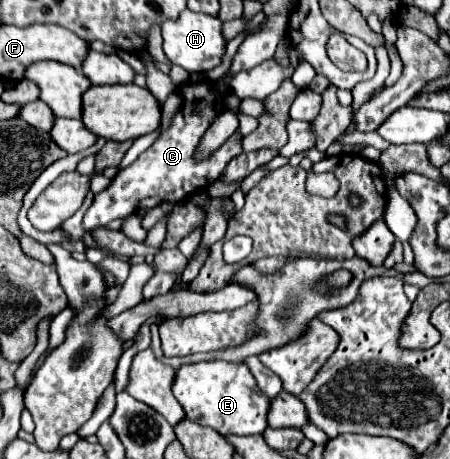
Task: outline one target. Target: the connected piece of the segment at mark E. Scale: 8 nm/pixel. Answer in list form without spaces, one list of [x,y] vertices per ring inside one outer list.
[[[215,360],[181,366],[173,382],[173,394],[183,406],[189,420],[201,426],[211,426],[223,436],[263,434],[269,426],[267,414],[271,400],[257,388],[255,378],[245,364],[229,364],[223,360]]]

